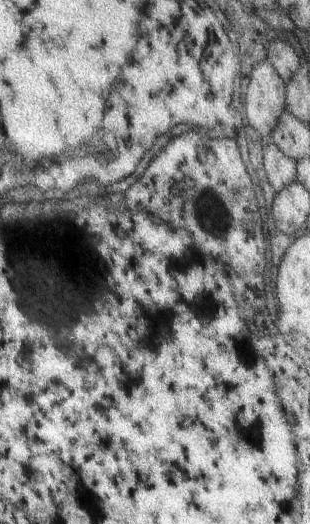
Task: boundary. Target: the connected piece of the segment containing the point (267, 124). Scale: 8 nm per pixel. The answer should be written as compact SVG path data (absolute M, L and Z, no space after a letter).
M264 58L253 65L245 93L245 117L258 139L270 135L283 109L284 81Z

